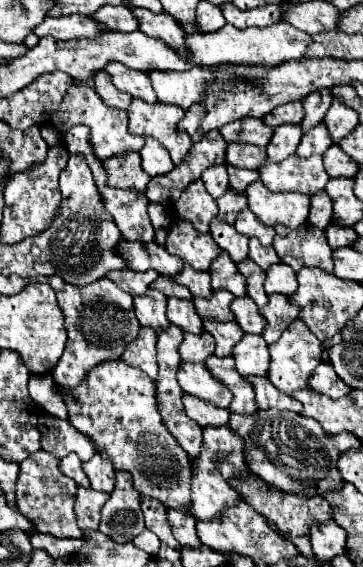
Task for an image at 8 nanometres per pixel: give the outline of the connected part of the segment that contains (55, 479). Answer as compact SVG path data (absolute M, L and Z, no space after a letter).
M38 450L20 462L20 478L16 486L16 508L22 516L34 522L36 530L42 534L52 534L58 538L82 538L76 526L74 502L76 502L76 482L60 472L60 458L50 452Z

